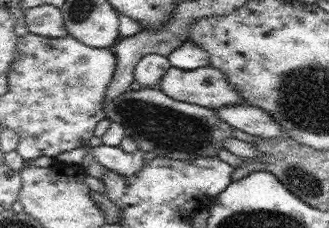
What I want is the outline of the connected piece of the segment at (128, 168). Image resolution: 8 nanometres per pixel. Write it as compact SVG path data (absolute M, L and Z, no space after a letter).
M99 145L99 147L93 147L91 149L95 161L99 165L103 165L105 169L109 171L115 171L119 175L127 175L127 177L133 177L137 171L143 169L143 151L137 149L133 153L127 153L123 151L121 147L107 147L107 145Z

